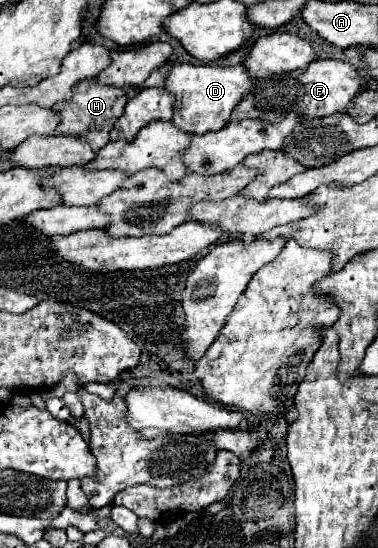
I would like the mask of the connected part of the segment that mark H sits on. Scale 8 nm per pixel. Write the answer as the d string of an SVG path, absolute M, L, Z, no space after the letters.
M84 80L72 88L72 94L74 94L72 100L57 103L52 107L52 110L60 112L60 116L62 116L60 124L56 126L56 130L52 134L84 136L84 140L88 140L88 144L92 144L94 150L100 150L102 146L106 146L110 142L110 130L112 130L114 122L122 116L126 102L134 96L134 88L132 86L124 86L124 88L100 86L100 84L96 84L96 80Z

